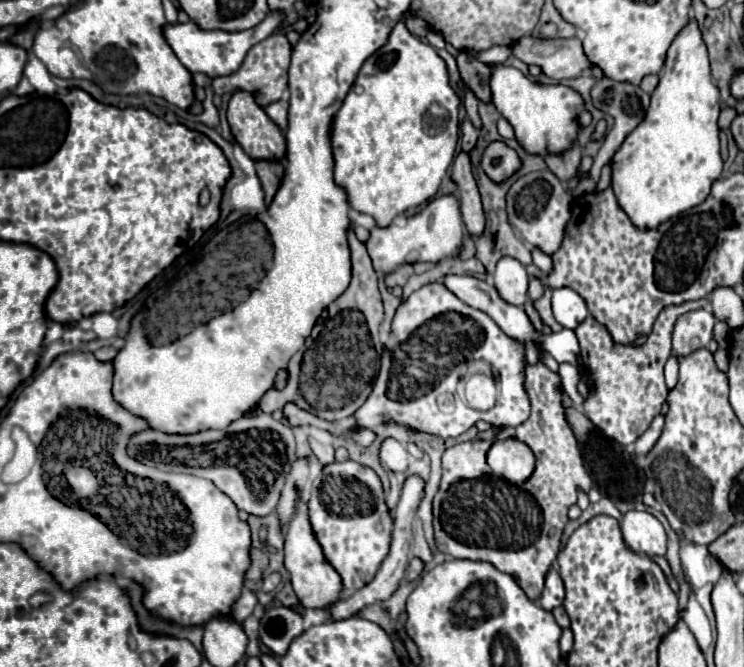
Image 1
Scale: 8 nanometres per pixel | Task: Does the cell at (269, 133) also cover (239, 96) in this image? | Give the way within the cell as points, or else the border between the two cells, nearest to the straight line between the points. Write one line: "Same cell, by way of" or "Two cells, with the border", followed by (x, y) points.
Same cell, by way of (265, 124)

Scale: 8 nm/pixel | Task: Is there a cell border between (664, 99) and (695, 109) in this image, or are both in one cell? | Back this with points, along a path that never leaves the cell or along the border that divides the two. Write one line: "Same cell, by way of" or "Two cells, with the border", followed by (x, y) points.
Same cell, by way of (682, 104)

